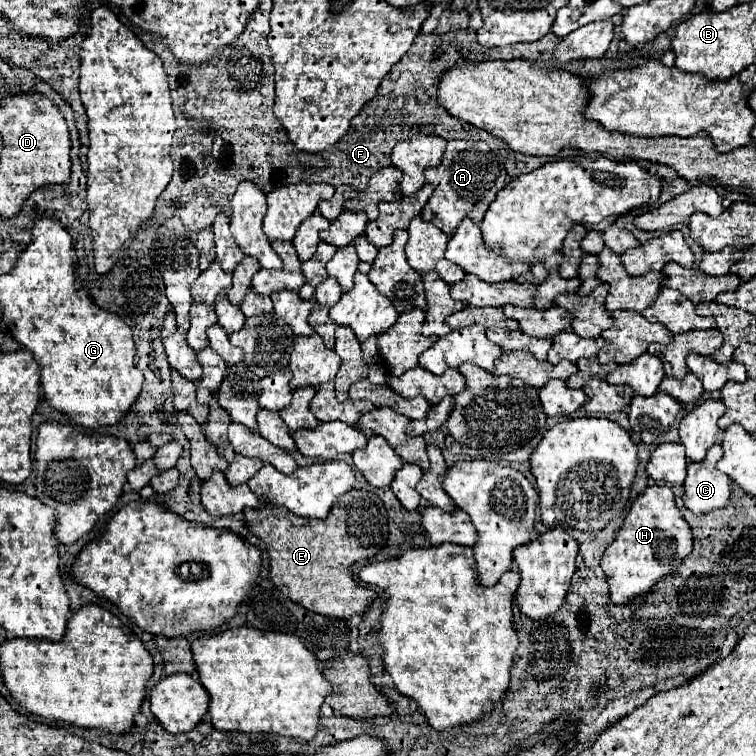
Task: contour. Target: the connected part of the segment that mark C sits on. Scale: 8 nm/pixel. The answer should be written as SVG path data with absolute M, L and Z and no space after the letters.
M715 445L707 451L703 463L689 463L687 465L687 479L685 479L685 507L695 515L705 515L717 509L723 509L729 503L731 495L731 479L729 475L721 473L715 463L721 459L723 449Z

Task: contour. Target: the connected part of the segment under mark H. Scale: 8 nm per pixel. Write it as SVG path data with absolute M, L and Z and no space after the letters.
M651 485L645 493L641 493L623 525L617 533L615 541L607 547L601 559L601 569L605 571L609 589L611 589L611 601L615 605L625 605L635 599L647 597L657 581L665 579L667 575L673 575L679 565L683 563L683 557L687 557L693 549L693 535L691 527L687 527L687 521L683 519L673 491L667 485Z

